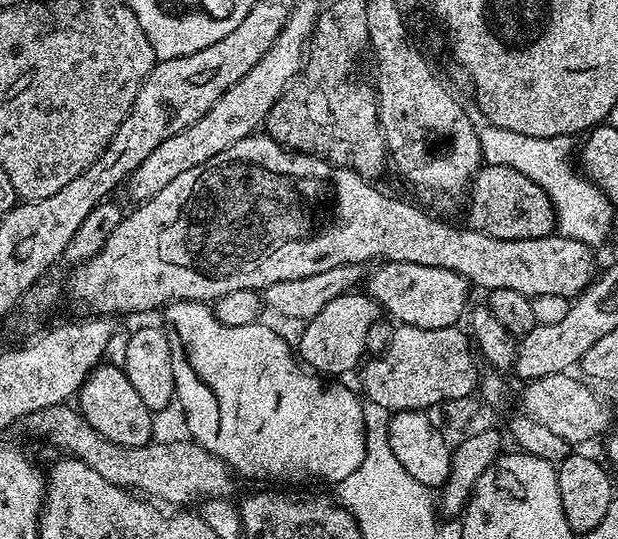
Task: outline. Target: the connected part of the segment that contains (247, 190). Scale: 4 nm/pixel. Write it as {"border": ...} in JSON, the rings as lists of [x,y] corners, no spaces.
{"border":[[[254,134],[243,138],[239,142],[235,142],[235,146],[227,146],[227,150],[223,150],[223,154],[219,154],[215,158],[211,158],[207,162],[203,162],[199,166],[195,166],[191,170],[187,170],[184,174],[179,174],[179,178],[174,178],[171,183],[167,186],[163,186],[163,190],[159,190],[159,194],[155,194],[151,197],[150,200],[142,200],[136,205],[137,208],[134,212],[126,211],[122,215],[119,226],[115,226],[114,233],[111,234],[111,238],[107,238],[105,243],[105,248],[99,250],[99,254],[95,254],[91,257],[90,260],[83,260],[80,264],[76,265],[72,269],[73,272],[73,296],[82,304],[85,308],[90,308],[88,311],[93,314],[118,314],[117,312],[149,312],[152,308],[160,309],[162,306],[168,305],[170,302],[175,300],[200,300],[202,302],[215,302],[221,296],[226,296],[232,292],[238,292],[239,290],[247,290],[252,288],[254,290],[264,290],[269,287],[270,284],[275,282],[287,282],[288,280],[294,280],[295,278],[311,278],[311,274],[323,274],[323,270],[331,270],[335,266],[343,266],[344,264],[360,264],[362,266],[368,265],[368,260],[373,260],[372,262],[388,262],[390,260],[398,260],[399,262],[415,262],[419,266],[443,266],[443,270],[455,270],[464,277],[465,280],[468,280],[470,285],[474,289],[485,288],[489,292],[494,292],[495,290],[515,290],[519,294],[523,294],[527,297],[535,297],[539,294],[563,294],[570,298],[576,298],[581,291],[583,291],[592,281],[595,279],[595,273],[598,271],[597,264],[593,261],[593,256],[595,256],[594,249],[587,247],[583,242],[575,242],[575,238],[567,238],[560,234],[554,234],[552,236],[544,236],[543,238],[519,238],[518,240],[512,240],[511,238],[491,238],[487,234],[483,234],[479,230],[470,228],[468,226],[462,226],[462,228],[456,228],[453,224],[448,224],[445,220],[436,220],[433,216],[428,216],[421,208],[416,208],[413,204],[408,204],[405,200],[400,200],[397,196],[388,196],[385,192],[380,192],[376,188],[376,183],[370,182],[366,177],[360,176],[357,172],[353,172],[351,169],[344,167],[339,164],[333,164],[329,160],[324,160],[321,156],[308,156],[306,152],[294,152],[285,147],[285,145],[280,144],[278,140],[272,140],[267,134]]]}

